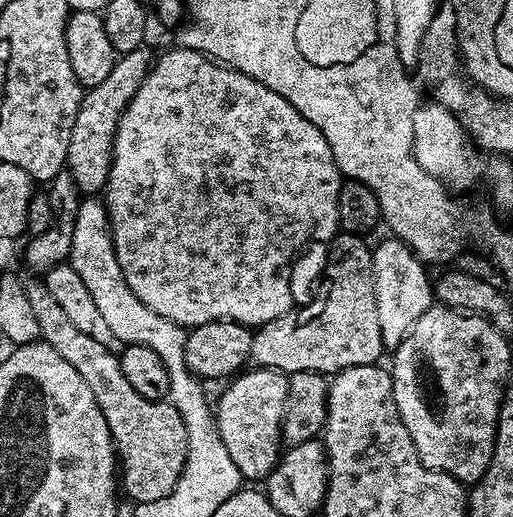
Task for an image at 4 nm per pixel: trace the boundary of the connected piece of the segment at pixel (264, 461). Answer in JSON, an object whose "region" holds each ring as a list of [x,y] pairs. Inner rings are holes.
{"region":[[[246,368],[237,376],[231,377],[225,383],[226,391],[216,402],[216,421],[220,440],[224,440],[224,448],[228,448],[228,456],[240,468],[243,479],[258,478],[264,480],[274,470],[275,464],[284,450],[282,440],[282,417],[288,400],[289,377],[280,370],[263,370],[261,368]]]}

